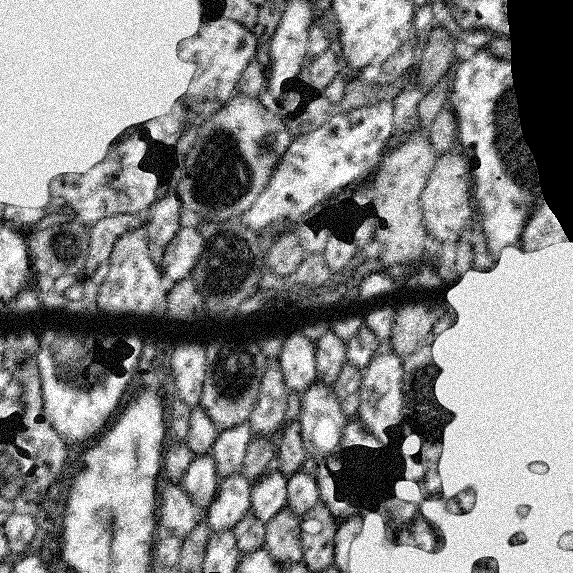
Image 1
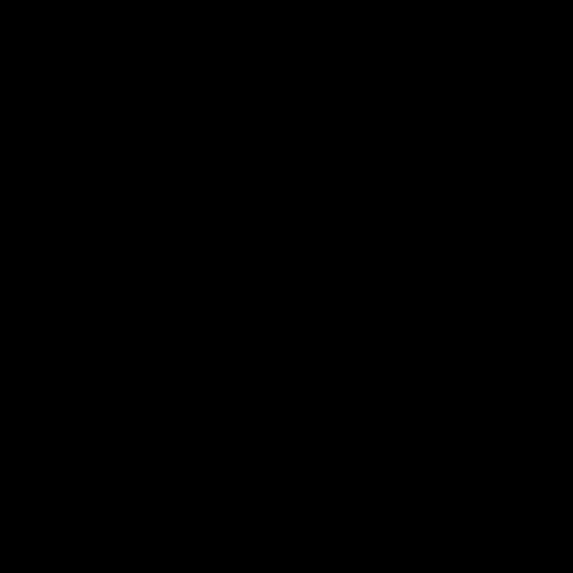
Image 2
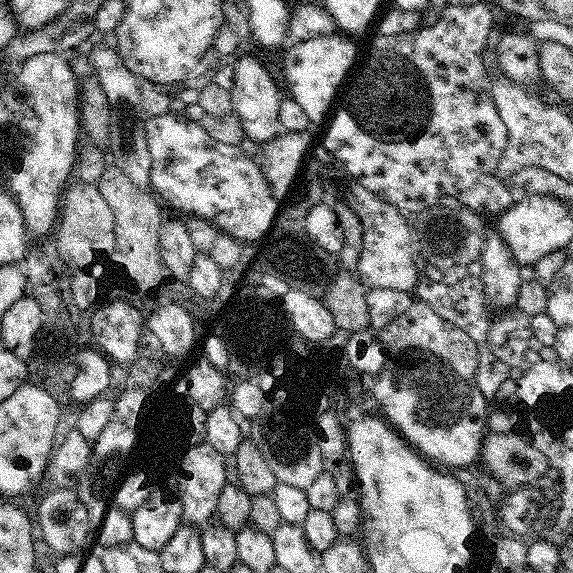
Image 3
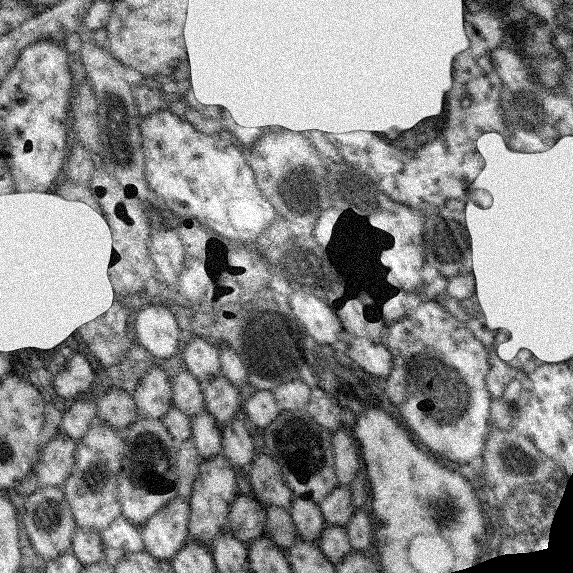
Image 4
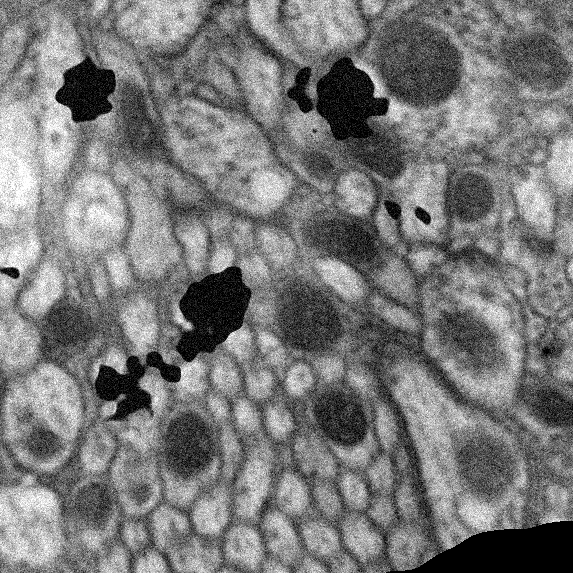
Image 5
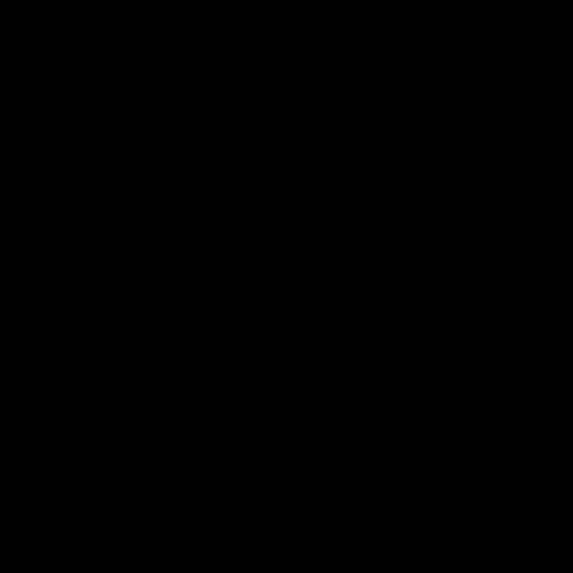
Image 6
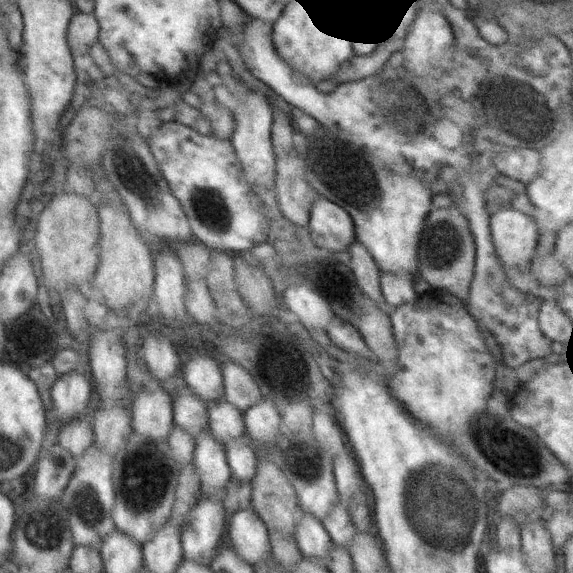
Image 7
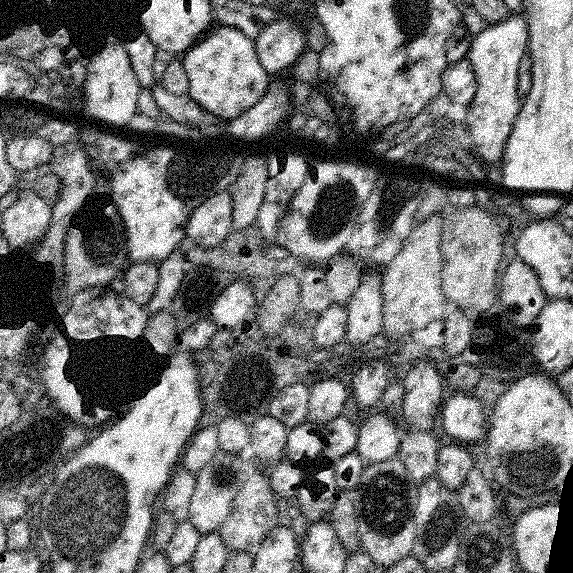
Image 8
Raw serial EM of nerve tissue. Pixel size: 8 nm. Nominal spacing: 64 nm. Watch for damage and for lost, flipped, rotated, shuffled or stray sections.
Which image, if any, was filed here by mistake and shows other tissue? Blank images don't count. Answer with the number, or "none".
none

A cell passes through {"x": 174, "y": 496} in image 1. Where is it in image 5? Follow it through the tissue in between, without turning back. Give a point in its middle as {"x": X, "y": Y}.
{"x": 406, "y": 545}

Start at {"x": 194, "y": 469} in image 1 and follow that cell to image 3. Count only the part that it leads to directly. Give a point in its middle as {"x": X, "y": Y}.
{"x": 320, "y": 529}

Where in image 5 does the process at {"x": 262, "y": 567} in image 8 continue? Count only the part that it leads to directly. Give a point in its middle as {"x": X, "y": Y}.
{"x": 294, "y": 496}

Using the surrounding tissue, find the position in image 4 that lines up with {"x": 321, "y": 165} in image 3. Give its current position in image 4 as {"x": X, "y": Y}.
{"x": 338, "y": 173}

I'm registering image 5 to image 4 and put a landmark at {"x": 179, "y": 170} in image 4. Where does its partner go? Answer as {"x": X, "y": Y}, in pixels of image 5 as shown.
{"x": 198, "y": 146}

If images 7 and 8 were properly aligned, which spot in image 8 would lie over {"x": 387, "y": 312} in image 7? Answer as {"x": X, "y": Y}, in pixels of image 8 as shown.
{"x": 149, "y": 313}

